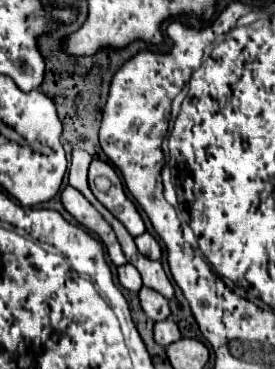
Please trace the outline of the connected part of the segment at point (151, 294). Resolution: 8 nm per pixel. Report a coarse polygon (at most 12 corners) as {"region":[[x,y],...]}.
{"region":[[140,288],[144,314],[158,322],[170,316],[168,300],[152,288]]}

